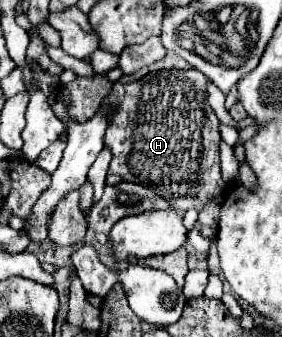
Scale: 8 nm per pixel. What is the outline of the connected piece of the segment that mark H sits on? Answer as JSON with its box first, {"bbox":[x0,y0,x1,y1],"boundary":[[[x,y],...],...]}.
{"bbox":[103,69,225,211],"boundary":[[[169,69],[149,73],[131,83],[117,81],[113,83],[109,97],[105,97],[105,103],[117,105],[117,113],[113,113],[103,137],[105,147],[113,155],[105,179],[107,185],[135,181],[167,199],[177,211],[201,211],[209,201],[223,195],[225,183],[219,171],[219,119],[207,101],[207,77],[203,73],[197,73],[197,69]]]}

